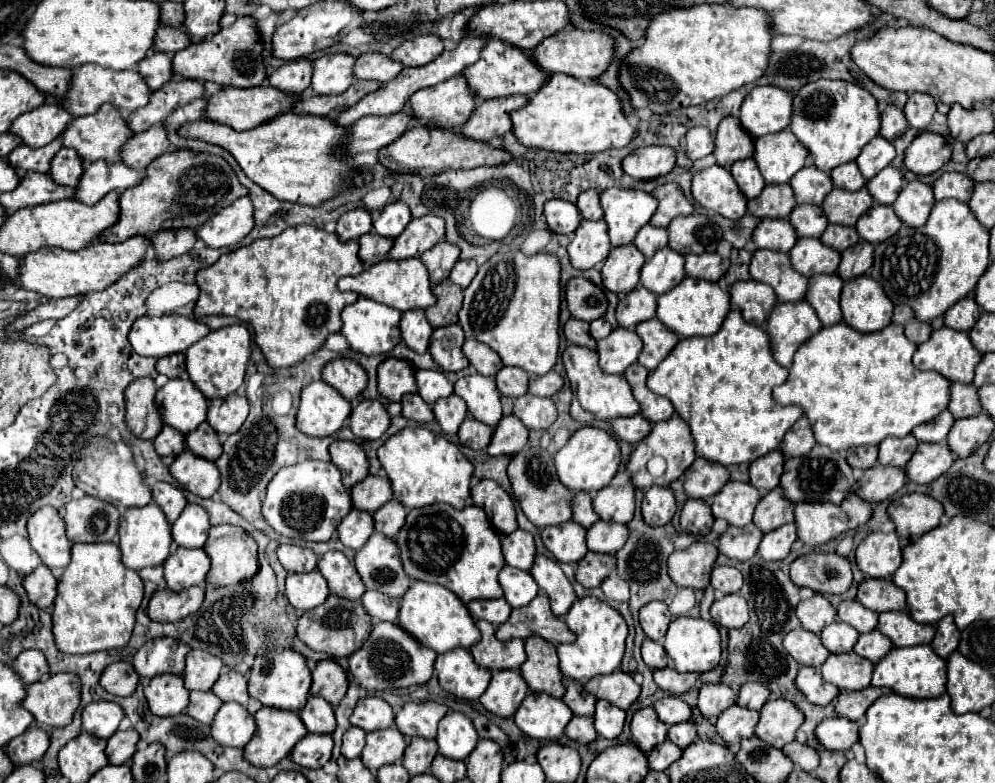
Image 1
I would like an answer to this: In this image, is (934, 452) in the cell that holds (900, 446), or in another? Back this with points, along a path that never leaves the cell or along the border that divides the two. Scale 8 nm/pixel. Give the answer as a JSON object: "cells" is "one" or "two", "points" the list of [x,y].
{"cells":"two","points":[[905,468],[907,466],[907,463],[911,460],[911,457],[914,457],[915,451],[918,449],[920,442]]}

